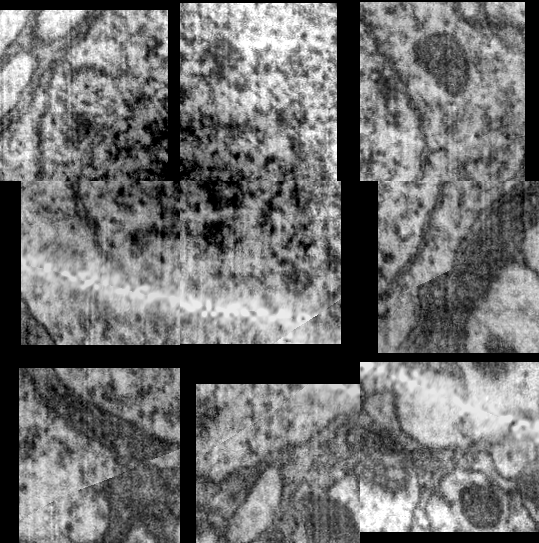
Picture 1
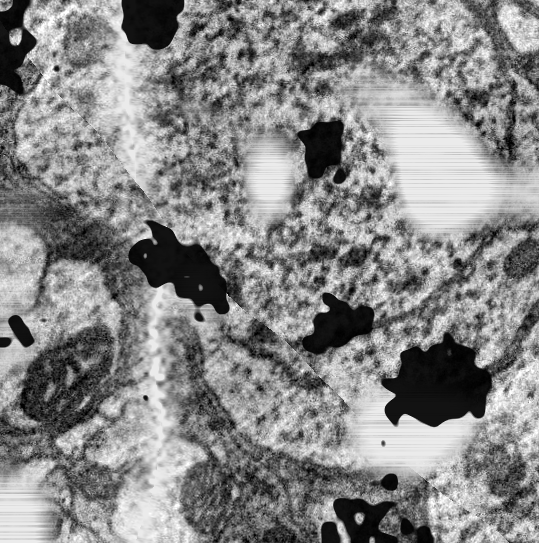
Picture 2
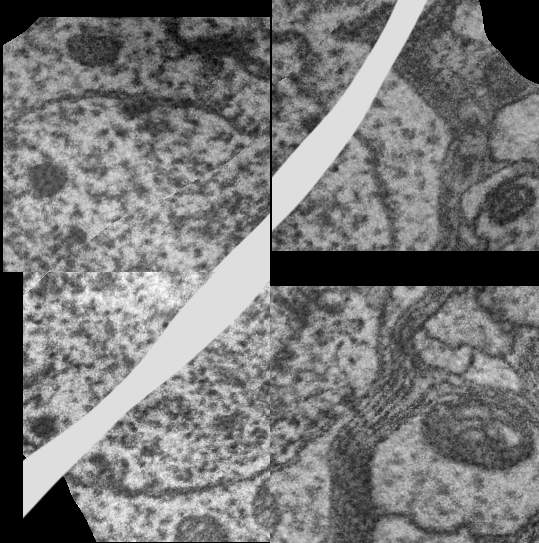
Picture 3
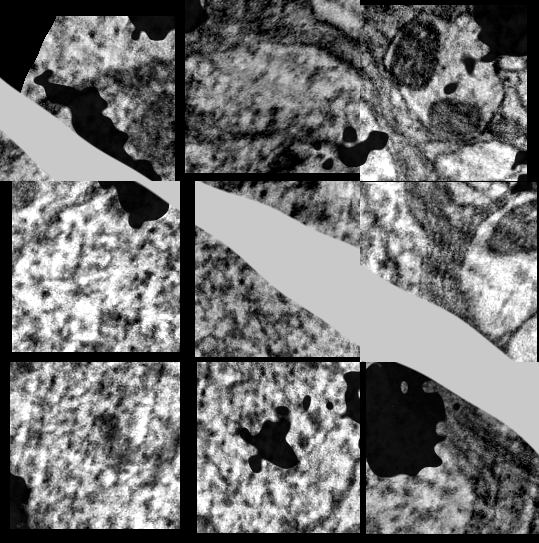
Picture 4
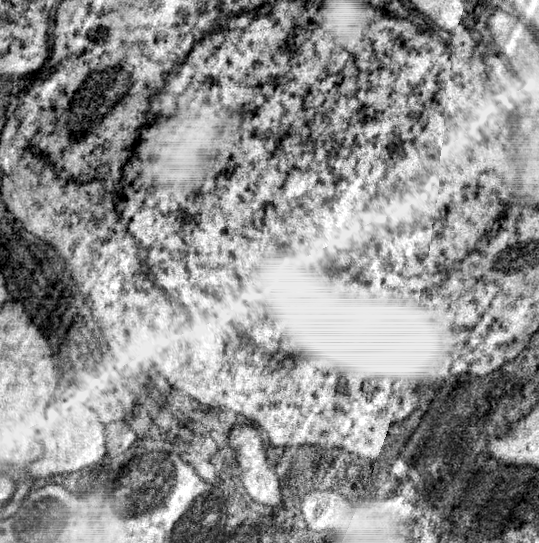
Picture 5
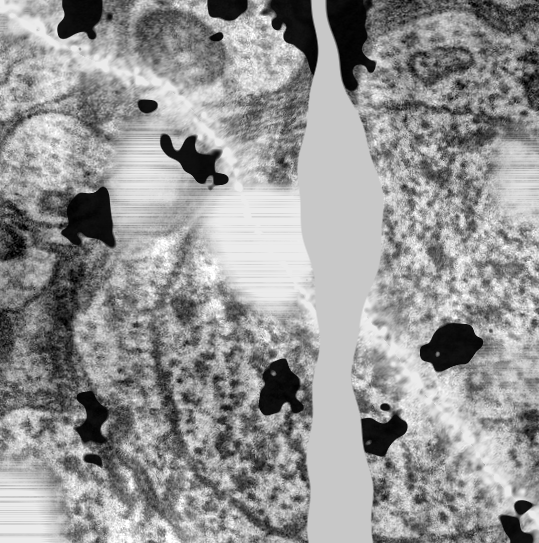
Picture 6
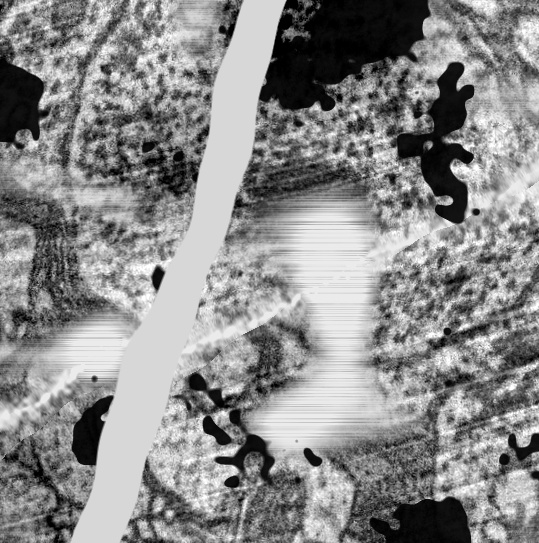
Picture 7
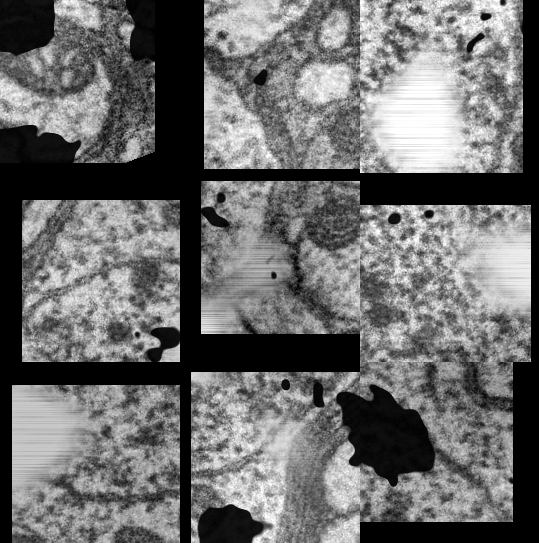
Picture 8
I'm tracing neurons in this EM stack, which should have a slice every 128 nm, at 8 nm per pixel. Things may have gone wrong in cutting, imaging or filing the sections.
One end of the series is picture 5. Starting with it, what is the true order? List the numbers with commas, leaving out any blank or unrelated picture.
5, 1, 4, 2, 8, 3, 6, 7

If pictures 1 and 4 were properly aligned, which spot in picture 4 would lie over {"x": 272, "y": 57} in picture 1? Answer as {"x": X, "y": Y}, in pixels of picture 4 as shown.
{"x": 219, "y": 470}

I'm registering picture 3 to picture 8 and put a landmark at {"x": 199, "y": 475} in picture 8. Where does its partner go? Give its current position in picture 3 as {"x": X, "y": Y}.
{"x": 263, "y": 468}

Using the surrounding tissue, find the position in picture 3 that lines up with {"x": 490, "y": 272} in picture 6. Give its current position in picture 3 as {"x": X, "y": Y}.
{"x": 110, "y": 354}

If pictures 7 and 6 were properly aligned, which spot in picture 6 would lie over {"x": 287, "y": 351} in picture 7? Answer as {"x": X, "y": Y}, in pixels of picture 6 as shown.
{"x": 166, "y": 261}

